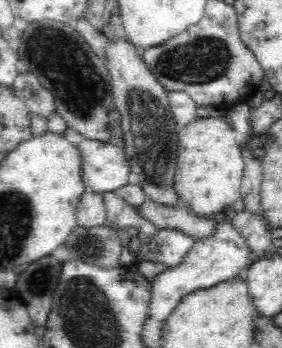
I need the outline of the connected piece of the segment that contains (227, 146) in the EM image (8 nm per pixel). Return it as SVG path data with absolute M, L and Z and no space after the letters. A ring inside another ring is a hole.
M218 115L196 118L178 129L173 189L178 198L184 200L185 208L203 217L220 217L228 213L231 204L240 199L245 169L240 145L240 137L232 125Z

